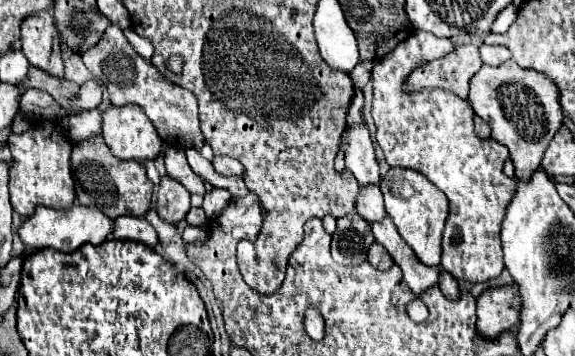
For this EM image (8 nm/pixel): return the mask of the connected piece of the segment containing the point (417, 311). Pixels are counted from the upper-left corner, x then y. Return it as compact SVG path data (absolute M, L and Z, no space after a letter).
M422 301L410 302L406 310L409 317L417 323L425 321L429 316L429 311Z

